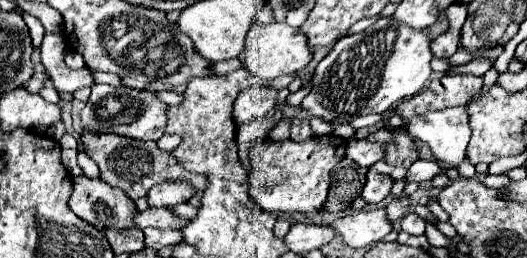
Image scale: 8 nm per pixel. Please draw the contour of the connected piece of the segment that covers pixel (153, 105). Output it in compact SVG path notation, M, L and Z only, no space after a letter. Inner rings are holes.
M92 85L90 99L86 107L82 109L82 123L88 131L106 131L106 133L120 133L124 137L142 139L142 141L158 141L164 135L166 129L166 109L168 105L160 101L152 91L148 89L132 89L126 85L112 87L112 85Z

